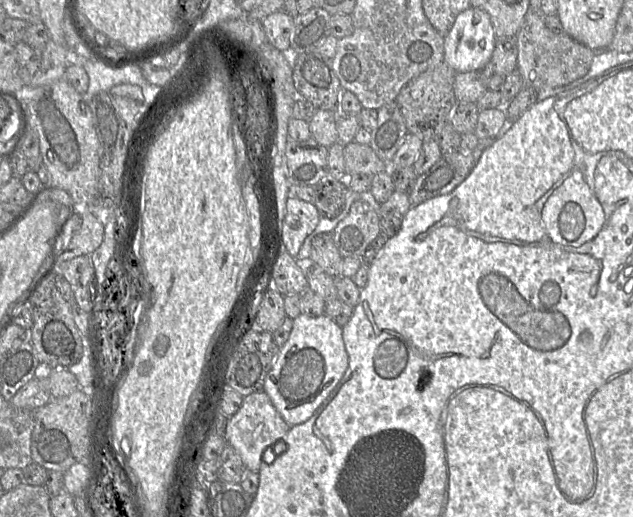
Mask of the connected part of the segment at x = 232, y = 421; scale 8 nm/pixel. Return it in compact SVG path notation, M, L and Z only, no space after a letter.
M254 392L243 397L239 410L228 418L224 438L238 453L246 469L258 472L261 467L262 450L276 440L284 438L289 428L268 395L265 392Z

